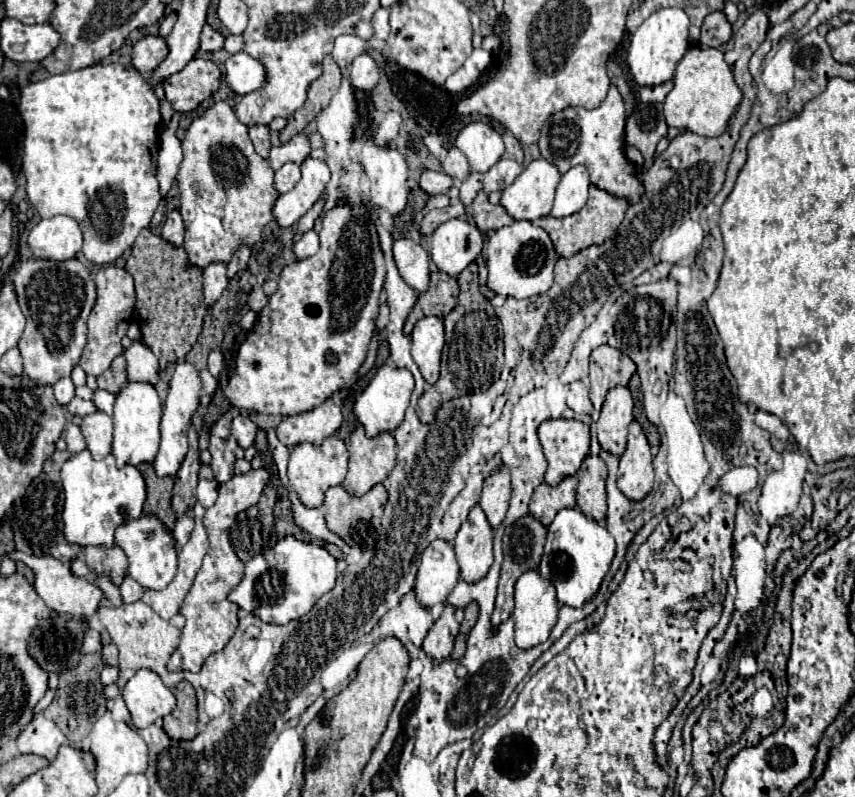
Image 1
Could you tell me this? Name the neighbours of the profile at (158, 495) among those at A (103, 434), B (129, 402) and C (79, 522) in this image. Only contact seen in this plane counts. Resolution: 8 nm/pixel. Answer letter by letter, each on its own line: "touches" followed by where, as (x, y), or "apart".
A: apart
B: touches (145, 462)
C: touches (144, 485)

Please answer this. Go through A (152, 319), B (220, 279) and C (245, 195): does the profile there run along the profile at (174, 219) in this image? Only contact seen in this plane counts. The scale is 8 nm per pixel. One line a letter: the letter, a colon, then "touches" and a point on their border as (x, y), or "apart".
A: touches (170, 243)
B: apart
C: touches (183, 224)

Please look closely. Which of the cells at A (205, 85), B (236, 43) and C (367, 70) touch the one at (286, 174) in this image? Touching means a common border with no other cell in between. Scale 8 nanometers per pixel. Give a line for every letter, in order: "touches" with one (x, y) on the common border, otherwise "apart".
A: apart
B: apart
C: apart

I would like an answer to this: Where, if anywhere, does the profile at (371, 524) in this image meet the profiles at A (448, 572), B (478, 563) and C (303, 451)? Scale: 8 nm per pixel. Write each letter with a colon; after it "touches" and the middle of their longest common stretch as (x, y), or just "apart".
A: apart
B: apart
C: touches (327, 489)

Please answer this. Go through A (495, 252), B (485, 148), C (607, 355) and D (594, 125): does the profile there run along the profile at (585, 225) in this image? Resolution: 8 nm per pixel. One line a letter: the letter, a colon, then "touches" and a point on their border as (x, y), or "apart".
A: touches (548, 235)
B: apart
C: apart
D: touches (610, 192)

